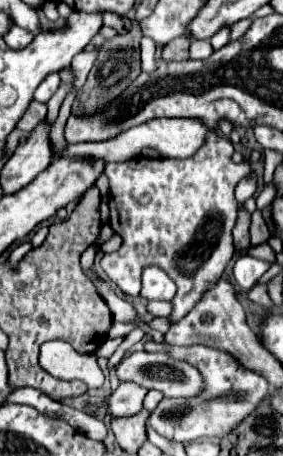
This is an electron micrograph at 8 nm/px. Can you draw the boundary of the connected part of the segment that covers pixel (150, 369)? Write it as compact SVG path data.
M136 351L128 357L124 357L116 367L116 377L120 381L132 381L146 389L158 389L166 397L194 397L202 389L202 377L200 373L182 361L176 361L164 353L148 353L148 351Z

